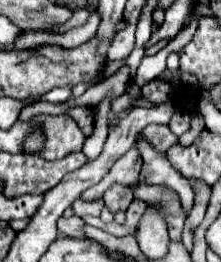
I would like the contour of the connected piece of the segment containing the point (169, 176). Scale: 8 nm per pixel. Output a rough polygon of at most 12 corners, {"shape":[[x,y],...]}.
{"shape":[[135,140],[143,156],[139,181],[173,188],[187,216],[193,206],[189,178],[147,140]]}

